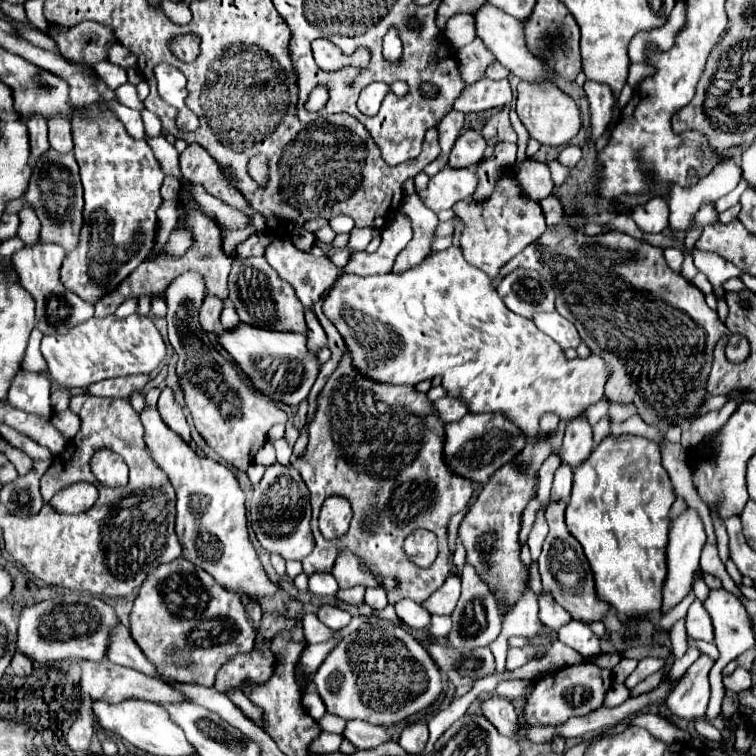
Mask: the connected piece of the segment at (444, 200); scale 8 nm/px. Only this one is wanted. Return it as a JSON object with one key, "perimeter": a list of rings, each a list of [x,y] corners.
{"perimeter":[[[445,165],[435,177],[431,177],[429,187],[421,191],[419,197],[433,213],[441,213],[451,209],[457,201],[471,197],[475,187],[477,175],[473,169],[453,169]]]}

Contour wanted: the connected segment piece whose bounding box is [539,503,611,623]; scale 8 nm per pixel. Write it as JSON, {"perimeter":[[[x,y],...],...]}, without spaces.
{"perimeter":[[[551,503],[547,509],[547,523],[549,523],[549,535],[543,543],[543,553],[539,557],[539,573],[543,579],[543,589],[553,595],[553,599],[571,613],[573,619],[585,621],[585,623],[599,623],[611,613],[611,605],[607,601],[601,601],[597,597],[593,571],[589,567],[589,561],[581,549],[581,545],[575,541],[575,537],[567,531],[565,525],[565,503]]]}

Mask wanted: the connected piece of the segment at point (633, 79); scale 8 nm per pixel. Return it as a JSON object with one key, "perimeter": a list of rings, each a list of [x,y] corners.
{"perimeter":[[[631,63],[631,65],[629,65],[629,79],[627,79],[627,83],[635,89],[635,87],[639,85],[639,81],[641,81],[643,77],[651,75],[651,73],[653,73],[653,67],[643,65],[643,63]]]}

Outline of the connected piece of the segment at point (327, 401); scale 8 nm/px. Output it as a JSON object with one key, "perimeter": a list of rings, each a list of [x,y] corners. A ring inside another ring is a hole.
{"perimeter":[[[345,349],[339,367],[329,375],[317,395],[317,411],[307,423],[309,443],[303,455],[291,463],[311,491],[315,549],[301,561],[307,577],[313,573],[331,573],[337,555],[349,549],[373,575],[399,579],[399,587],[389,591],[391,605],[403,597],[423,603],[443,585],[447,573],[455,569],[449,561],[447,523],[451,515],[467,505],[473,493],[473,483],[453,477],[445,469],[445,461],[441,461],[443,427],[445,423],[431,409],[425,393],[413,387],[395,387],[365,379],[353,367],[351,355]],[[333,495],[345,497],[351,503],[353,519],[347,535],[337,541],[325,541],[317,527],[319,509]],[[415,529],[429,529],[437,535],[439,557],[429,569],[413,565],[403,551],[405,537]]]}

